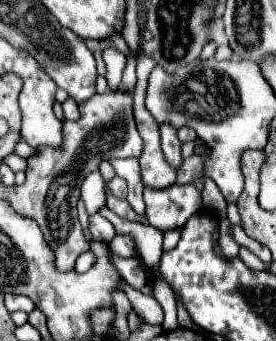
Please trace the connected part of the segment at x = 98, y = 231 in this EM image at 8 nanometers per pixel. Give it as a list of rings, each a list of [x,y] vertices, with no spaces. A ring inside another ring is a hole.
[[[95,214],[93,218],[89,218],[89,232],[93,236],[93,240],[113,240],[115,236],[115,230],[113,230],[113,224],[109,220],[105,220],[103,216]]]

